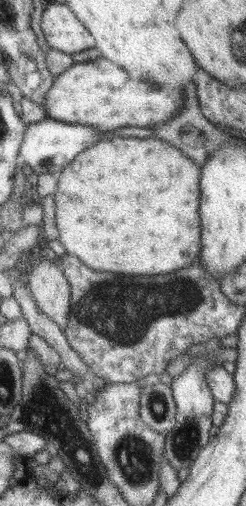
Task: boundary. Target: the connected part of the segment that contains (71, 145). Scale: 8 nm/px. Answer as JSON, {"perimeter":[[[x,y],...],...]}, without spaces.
{"perimeter":[[[47,117],[38,122],[26,123],[19,148],[19,161],[28,164],[36,174],[53,173],[57,175],[71,160],[74,160],[77,154],[100,140],[98,134],[101,132],[104,133],[91,126],[58,122]]]}

